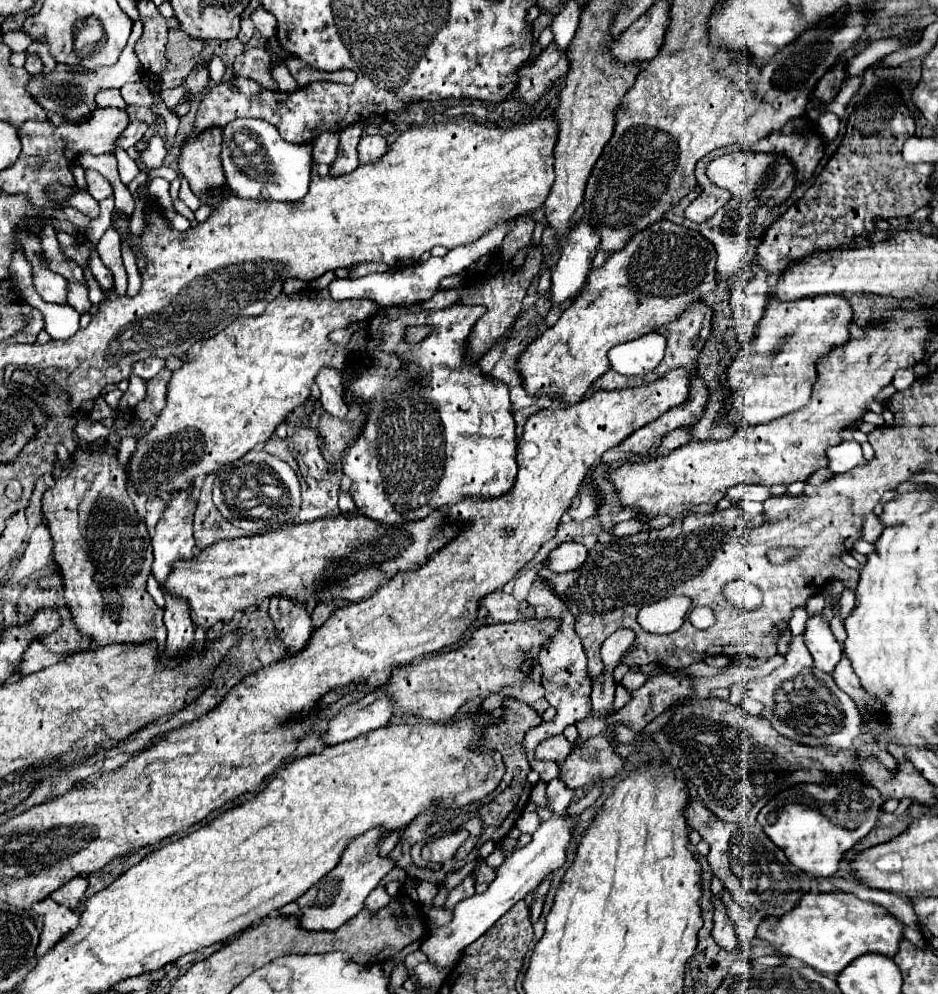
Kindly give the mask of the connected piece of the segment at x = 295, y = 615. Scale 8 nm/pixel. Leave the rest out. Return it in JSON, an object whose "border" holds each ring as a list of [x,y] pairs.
{"border":[[[271,597],[269,617],[275,623],[277,635],[283,641],[287,655],[297,655],[307,647],[313,633],[313,625],[305,605],[293,605],[293,601],[289,599]]]}

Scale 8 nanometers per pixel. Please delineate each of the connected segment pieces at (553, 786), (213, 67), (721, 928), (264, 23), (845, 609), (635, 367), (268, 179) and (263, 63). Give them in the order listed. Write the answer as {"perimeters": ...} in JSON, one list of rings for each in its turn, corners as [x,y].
{"perimeters":[[[[553,779],[549,785],[547,785],[547,807],[553,815],[563,815],[567,805],[573,801],[573,791],[567,789],[561,779]]],[[[213,55],[213,59],[209,61],[209,75],[211,75],[213,83],[221,83],[221,79],[223,79],[223,73],[225,73],[225,67],[223,67],[223,61],[221,61],[221,57]]],[[[713,895],[715,905],[715,927],[713,927],[713,939],[719,947],[723,947],[727,953],[731,953],[737,947],[737,937],[733,937],[733,925],[729,925],[729,917],[725,917],[725,905],[721,905],[719,895]]],[[[259,7],[259,9],[253,11],[251,21],[253,21],[255,27],[259,29],[259,35],[265,37],[265,39],[269,39],[269,37],[273,37],[273,35],[277,33],[277,21],[275,21],[273,15],[271,15],[267,9],[263,9],[263,7]]],[[[845,588],[840,597],[839,618],[844,621],[851,613],[855,603],[855,591]]],[[[651,331],[639,339],[615,345],[607,357],[611,369],[623,377],[643,377],[651,373],[663,359],[665,337]]],[[[235,119],[223,129],[223,169],[233,195],[255,201],[295,203],[305,197],[311,181],[313,145],[293,145],[279,137],[277,129],[261,119]]],[[[263,47],[247,49],[243,55],[239,55],[233,63],[235,75],[247,77],[257,81],[261,87],[277,91],[277,81],[271,77],[271,63],[269,63],[269,51]]]]}

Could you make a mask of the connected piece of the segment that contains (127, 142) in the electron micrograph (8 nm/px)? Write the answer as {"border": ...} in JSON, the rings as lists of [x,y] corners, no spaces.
{"border":[[[135,119],[135,121],[131,121],[129,127],[123,131],[123,135],[119,137],[117,145],[129,149],[129,147],[133,147],[133,145],[145,135],[145,131],[147,131],[147,123],[141,121],[141,119]]]}

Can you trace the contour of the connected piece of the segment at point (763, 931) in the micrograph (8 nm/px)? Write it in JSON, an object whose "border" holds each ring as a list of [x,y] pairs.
{"border":[[[807,893],[801,903],[781,919],[763,919],[757,935],[785,957],[801,959],[809,967],[835,977],[861,955],[877,953],[893,957],[903,941],[903,923],[881,905],[863,901],[851,893]]]}

